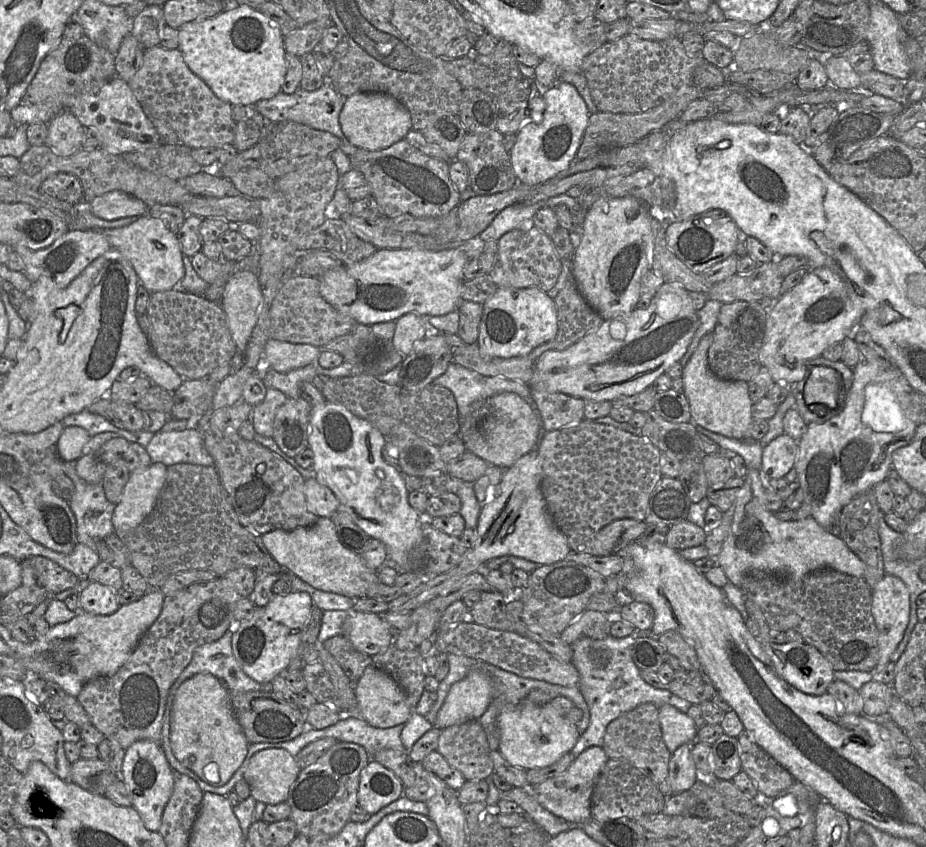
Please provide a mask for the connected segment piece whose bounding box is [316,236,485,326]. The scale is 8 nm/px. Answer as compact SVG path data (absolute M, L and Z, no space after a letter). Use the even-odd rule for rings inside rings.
M476 236L457 247L440 251L381 248L367 259L342 264L316 278L320 280L320 293L325 301L356 323L372 326L376 323L396 321L407 313L416 313L421 317L442 316L456 310L461 303L461 288L465 282L463 269L471 259L480 255L484 244L485 242Z

